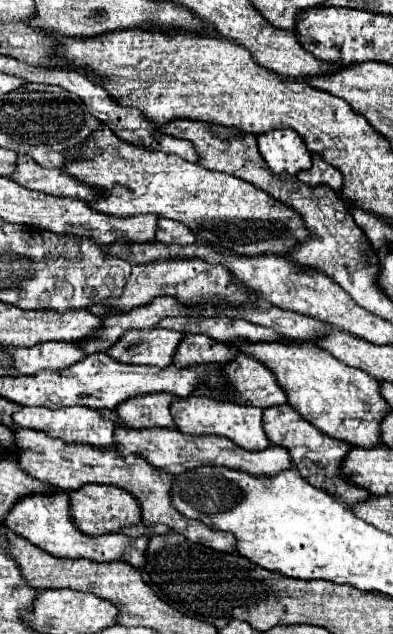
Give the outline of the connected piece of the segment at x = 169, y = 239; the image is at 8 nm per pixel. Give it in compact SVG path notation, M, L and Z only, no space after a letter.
M160 217L158 219L156 241L166 243L166 245L170 245L170 243L174 243L174 245L190 245L190 243L196 241L196 235L188 227L184 227L182 223Z

